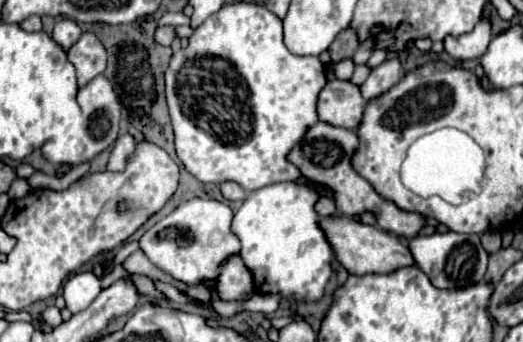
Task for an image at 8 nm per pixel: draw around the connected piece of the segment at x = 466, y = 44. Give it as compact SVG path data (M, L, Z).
M481 16L475 28L467 34L447 36L445 38L445 52L453 56L455 60L469 60L469 58L481 58L487 52L487 46L491 42L491 20L487 16Z

